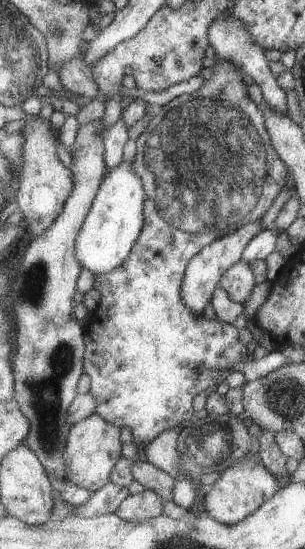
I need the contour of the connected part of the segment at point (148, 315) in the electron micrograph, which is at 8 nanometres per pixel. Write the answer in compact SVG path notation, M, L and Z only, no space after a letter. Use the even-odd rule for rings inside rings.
M219 60L215 61L215 66L212 69L213 75L210 79L205 80L203 87L192 93L179 95L160 108L149 126L143 131L143 134L136 140L137 153L133 160L134 169L142 176L148 192L146 194L145 210L146 225L143 227L131 254L121 266L111 270L111 272L97 273L93 276L95 280L93 287L100 292L101 297L89 324L86 326L86 357L84 362L85 373L91 378L90 391L98 398L96 412L120 427L128 426L133 432L134 444L144 447L149 446L150 442L155 441L159 435L169 429L181 427L181 430L183 430L183 428L186 428L195 419L196 411L193 408L193 398L207 388L217 388L221 382L225 382L226 378L233 373L232 366L250 360L252 346L251 344L241 344L239 329L235 328L232 323L224 323L217 317L208 319L204 314L200 315L191 310L183 302L182 284L186 280L186 270L195 255L198 255L201 250L218 238L231 234L250 222L261 219L273 206L273 200L281 194L281 190L287 184L287 169L289 166L286 162L283 162L278 150L274 147L262 107L255 104L247 94L247 85L243 82L244 69L240 69L231 61Z

